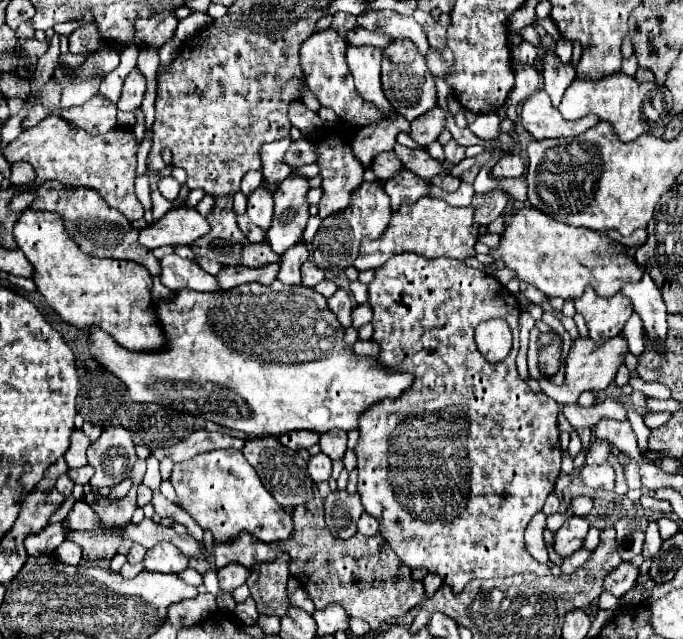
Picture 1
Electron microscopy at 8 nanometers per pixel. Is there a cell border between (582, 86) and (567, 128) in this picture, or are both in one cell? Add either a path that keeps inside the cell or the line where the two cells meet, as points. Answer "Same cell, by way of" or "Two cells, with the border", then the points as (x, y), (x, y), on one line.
Two cells, with the border (558, 107), (561, 115), (567, 121), (576, 121), (588, 114), (595, 114), (600, 120)

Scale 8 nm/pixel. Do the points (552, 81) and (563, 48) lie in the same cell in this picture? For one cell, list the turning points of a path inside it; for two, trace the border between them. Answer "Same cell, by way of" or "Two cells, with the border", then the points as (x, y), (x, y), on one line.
Two cells, with the border (554, 48), (555, 52), (557, 53), (557, 55), (559, 55), (559, 58), (561, 59), (561, 61), (563, 61), (563, 63), (571, 62)

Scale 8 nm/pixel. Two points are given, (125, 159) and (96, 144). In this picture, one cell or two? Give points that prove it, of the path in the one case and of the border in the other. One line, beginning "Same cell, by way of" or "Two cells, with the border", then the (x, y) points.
Same cell, by way of (105, 164)

